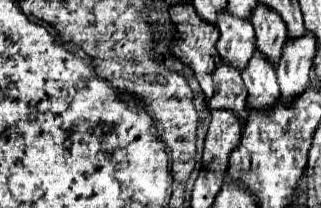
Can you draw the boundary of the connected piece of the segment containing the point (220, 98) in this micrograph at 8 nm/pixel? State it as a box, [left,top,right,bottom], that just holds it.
[210,62,246,122]

